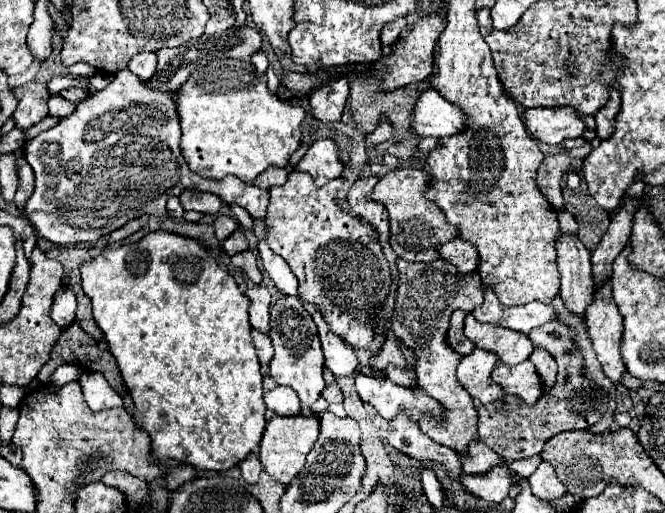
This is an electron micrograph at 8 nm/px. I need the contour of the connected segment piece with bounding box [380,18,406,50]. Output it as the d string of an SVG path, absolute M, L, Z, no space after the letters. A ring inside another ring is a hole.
M396 18L396 20L388 22L388 24L382 28L382 36L380 36L382 46L388 50L388 48L394 44L394 40L398 40L398 36L400 36L400 32L402 32L404 28L406 28L406 18Z

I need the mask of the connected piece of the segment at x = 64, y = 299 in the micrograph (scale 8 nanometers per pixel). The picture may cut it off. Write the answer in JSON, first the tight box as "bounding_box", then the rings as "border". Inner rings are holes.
{"bounding_box":[50,288,76,328],"border":[[[60,288],[54,296],[54,304],[50,310],[50,316],[54,322],[58,322],[60,328],[68,328],[74,322],[76,312],[76,296],[70,288]]]}

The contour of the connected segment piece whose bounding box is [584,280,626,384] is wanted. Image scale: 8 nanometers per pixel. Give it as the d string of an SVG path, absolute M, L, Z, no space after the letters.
M606 280L602 286L594 288L592 302L586 306L588 334L594 344L594 352L604 368L604 374L618 384L626 366L620 356L622 338L622 316L612 298L612 282Z

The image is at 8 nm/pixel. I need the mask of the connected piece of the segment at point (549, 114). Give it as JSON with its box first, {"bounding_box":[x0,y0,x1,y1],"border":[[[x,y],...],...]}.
{"bounding_box":[526,106,588,144],"border":[[[572,106],[526,110],[526,126],[538,140],[560,144],[564,138],[580,138],[588,132],[586,122]]]}

